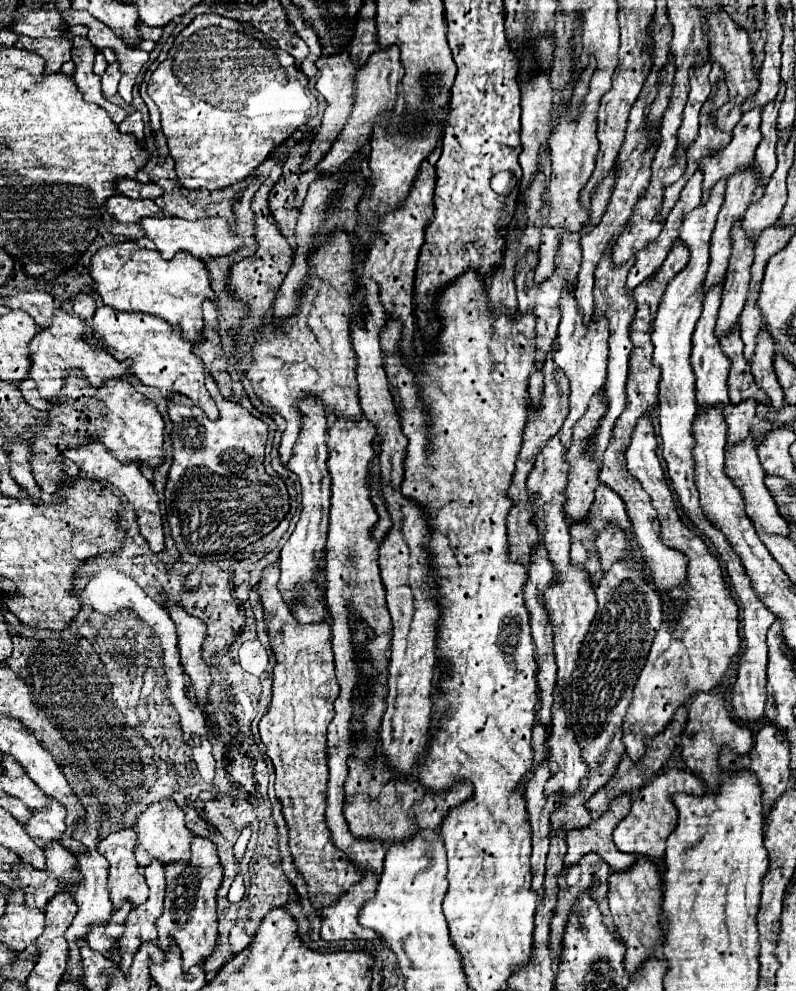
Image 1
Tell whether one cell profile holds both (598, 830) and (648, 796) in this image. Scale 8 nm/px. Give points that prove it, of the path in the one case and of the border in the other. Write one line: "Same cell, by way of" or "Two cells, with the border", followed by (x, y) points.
Two cells, with the border (633, 795), (631, 810), (615, 827), (613, 841), (619, 851), (639, 857)

